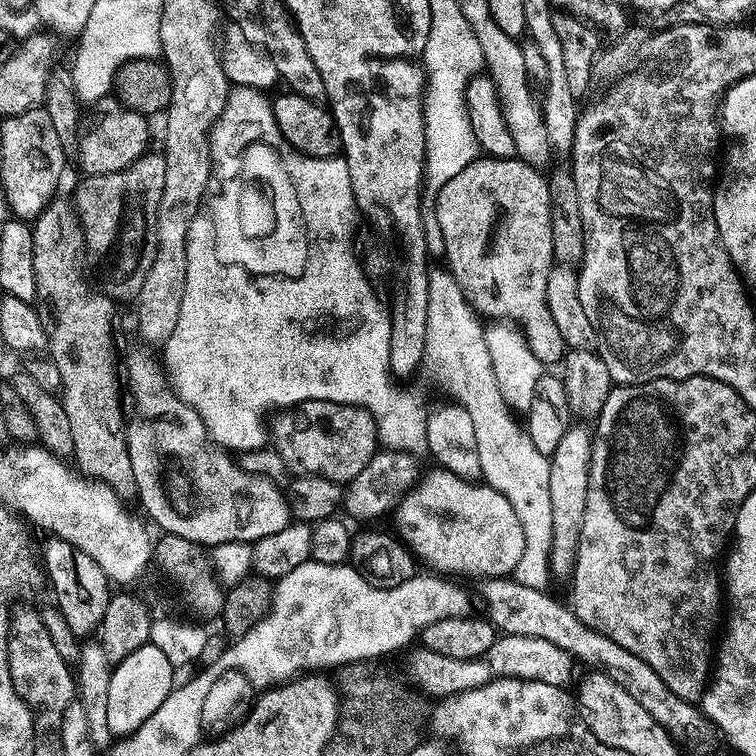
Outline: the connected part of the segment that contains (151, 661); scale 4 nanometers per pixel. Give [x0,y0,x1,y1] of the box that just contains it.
[106,642,176,737]

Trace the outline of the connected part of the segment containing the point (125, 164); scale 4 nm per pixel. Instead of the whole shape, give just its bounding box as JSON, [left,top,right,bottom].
[77,98,149,176]

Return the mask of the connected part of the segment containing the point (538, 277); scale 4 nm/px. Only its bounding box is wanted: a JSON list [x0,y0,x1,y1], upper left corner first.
[436,154,566,366]

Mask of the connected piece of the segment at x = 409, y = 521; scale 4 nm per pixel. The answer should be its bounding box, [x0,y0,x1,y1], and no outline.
[394,466,526,578]

